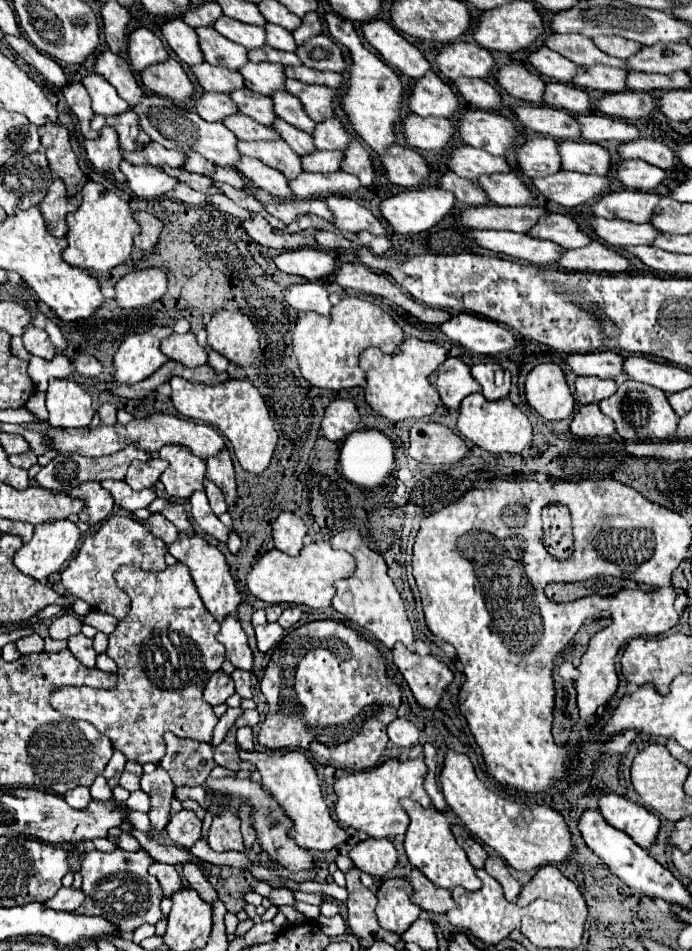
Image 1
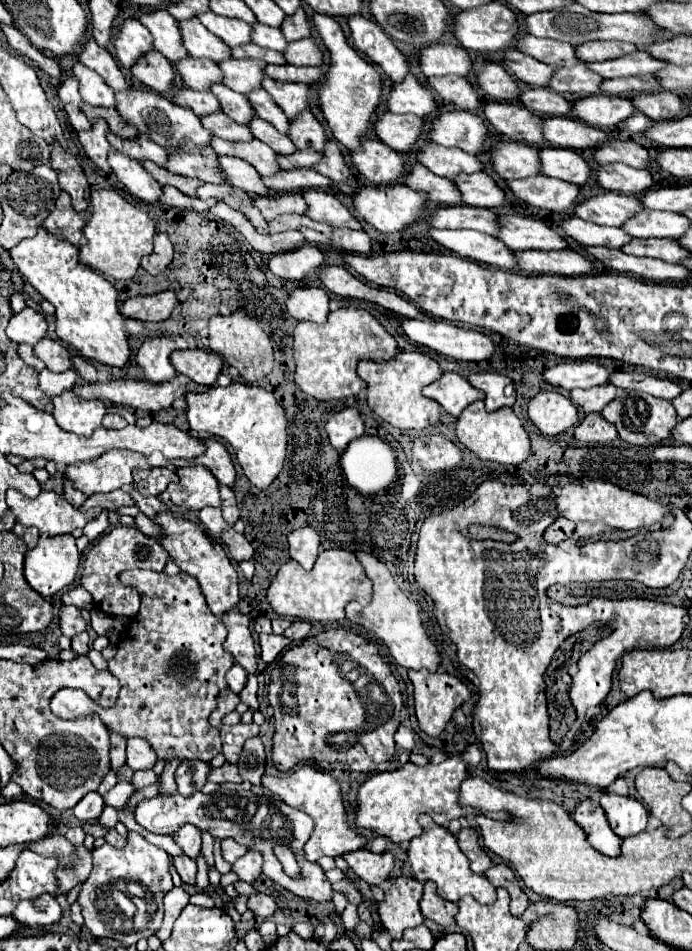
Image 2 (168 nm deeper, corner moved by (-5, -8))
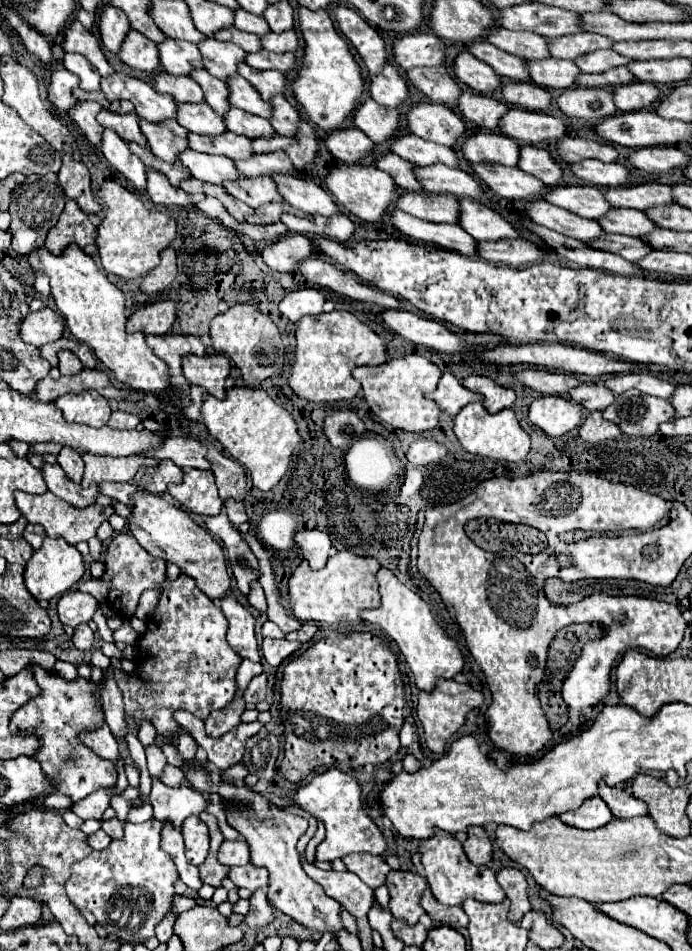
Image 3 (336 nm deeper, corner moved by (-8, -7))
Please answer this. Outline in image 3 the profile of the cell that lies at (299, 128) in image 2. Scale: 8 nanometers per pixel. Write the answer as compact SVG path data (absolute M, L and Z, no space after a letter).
M275 95L275 97L271 97L271 111L273 111L273 115L269 119L271 127L277 133L293 137L297 125L303 121L301 115L297 113L297 109L283 95Z

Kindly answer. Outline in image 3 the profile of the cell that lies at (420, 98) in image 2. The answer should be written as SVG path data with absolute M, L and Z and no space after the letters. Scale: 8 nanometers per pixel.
M385 63L379 75L369 75L369 93L385 107L399 107L409 97L405 79L391 63Z

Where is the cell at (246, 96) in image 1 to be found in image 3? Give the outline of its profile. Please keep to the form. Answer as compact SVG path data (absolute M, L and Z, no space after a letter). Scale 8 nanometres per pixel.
M195 69L191 73L191 79L195 83L199 83L199 87L203 89L205 95L205 103L211 105L211 109L219 115L225 115L231 107L231 103L227 101L227 85L225 81L219 81L215 77L211 77L205 69Z

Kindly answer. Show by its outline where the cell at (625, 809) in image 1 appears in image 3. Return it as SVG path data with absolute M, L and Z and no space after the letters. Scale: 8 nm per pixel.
M599 781L599 797L607 803L607 807L617 819L631 819L631 817L647 815L647 805L643 801L635 799L633 795L627 795L619 787L609 787L603 781Z

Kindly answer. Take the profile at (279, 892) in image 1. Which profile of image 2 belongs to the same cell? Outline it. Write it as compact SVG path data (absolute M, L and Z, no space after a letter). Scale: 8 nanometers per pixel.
M256 894L248 898L248 908L258 916L258 918L270 918L276 912L276 900L268 894Z

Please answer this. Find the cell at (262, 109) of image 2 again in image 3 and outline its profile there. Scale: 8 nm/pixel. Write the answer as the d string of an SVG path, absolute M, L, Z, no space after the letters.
M231 75L227 79L227 89L229 89L229 103L233 107L239 107L247 113L253 113L265 119L271 117L269 105L259 97L259 93L255 93L255 89L251 89L251 83L247 83L247 79L239 75Z

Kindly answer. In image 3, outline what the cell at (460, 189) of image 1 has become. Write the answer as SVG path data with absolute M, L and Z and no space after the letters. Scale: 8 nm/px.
M381 153L373 159L373 165L381 171L387 171L391 175L391 179L395 181L395 185L399 185L399 189L403 191L413 191L419 193L419 183L415 181L415 173L413 173L413 165L409 161L403 161L399 155L395 153Z

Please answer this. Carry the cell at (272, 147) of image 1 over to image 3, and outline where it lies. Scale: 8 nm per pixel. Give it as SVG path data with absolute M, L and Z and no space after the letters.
M225 131L221 135L193 135L189 133L189 147L203 153L217 153L229 159L247 159L251 157L251 141L243 135Z

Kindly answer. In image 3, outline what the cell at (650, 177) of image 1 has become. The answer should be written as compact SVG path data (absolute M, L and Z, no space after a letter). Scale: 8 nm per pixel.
M587 159L579 163L571 163L569 169L581 181L603 189L627 185L627 179L629 179L629 171L621 163L603 163L597 159Z

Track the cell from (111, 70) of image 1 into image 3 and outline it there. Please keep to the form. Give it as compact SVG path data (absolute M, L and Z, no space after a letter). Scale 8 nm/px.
M77 19L63 31L63 49L87 57L97 67L101 77L109 77L113 73L113 67L107 63L99 41Z

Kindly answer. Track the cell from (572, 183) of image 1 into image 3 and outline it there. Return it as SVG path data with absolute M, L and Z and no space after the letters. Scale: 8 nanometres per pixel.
M469 163L473 173L499 197L531 201L541 197L549 187L545 187L535 177L523 173L517 167L491 165L491 163Z

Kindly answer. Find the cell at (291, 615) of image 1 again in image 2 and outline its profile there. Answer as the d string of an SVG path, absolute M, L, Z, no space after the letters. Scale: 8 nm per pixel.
M296 620L296 622L292 622L292 626L284 632L284 636L288 636L288 638L294 640L294 642L300 642L300 640L304 640L304 638L310 634L310 628L312 628L310 622Z

